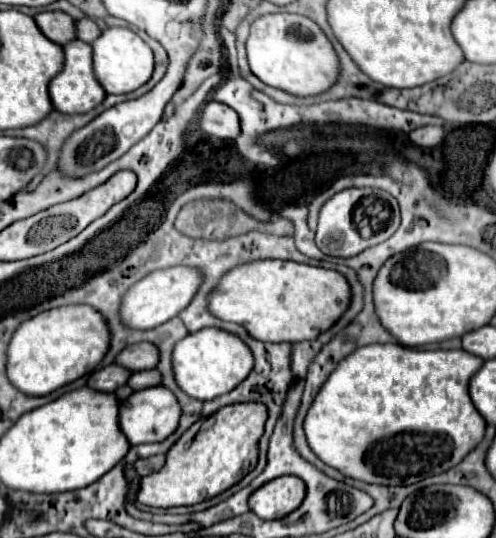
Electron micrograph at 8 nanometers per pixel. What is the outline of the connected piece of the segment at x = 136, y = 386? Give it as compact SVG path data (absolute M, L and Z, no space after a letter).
M142 370L142 372L134 372L128 382L126 382L134 392L136 390L144 390L144 388L150 388L150 386L158 386L160 384L160 374L158 370Z

